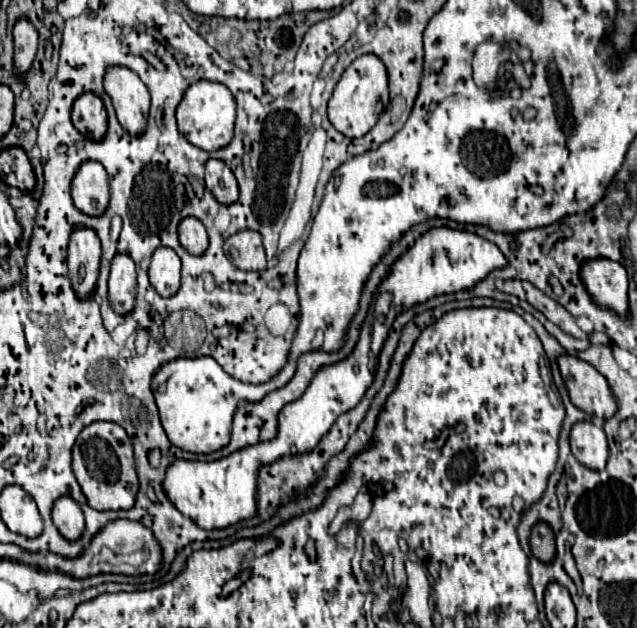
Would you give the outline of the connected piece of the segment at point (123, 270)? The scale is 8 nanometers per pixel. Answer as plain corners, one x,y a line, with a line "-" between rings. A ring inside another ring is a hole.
117,253
111,259
111,273
109,273
109,301
115,313
127,315
135,305
135,279
137,267
135,261
131,261
131,255

